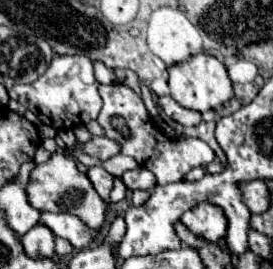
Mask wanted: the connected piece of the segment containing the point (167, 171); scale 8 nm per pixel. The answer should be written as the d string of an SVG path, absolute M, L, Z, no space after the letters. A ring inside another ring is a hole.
M125 84L99 86L99 94L103 98L103 108L99 112L97 122L105 128L105 136L109 136L121 144L121 154L133 156L141 166L149 168L157 176L157 184L179 182L193 168L205 166L205 164L215 160L215 152L199 138L171 140L169 136L163 136L163 132L153 126L143 100L129 86L125 86ZM111 118L123 118L127 128L129 128L129 136L123 136L119 130L115 130L111 124Z

